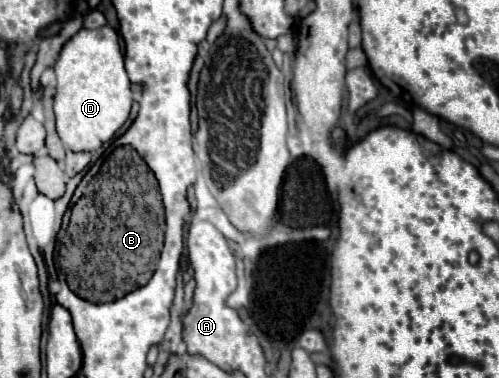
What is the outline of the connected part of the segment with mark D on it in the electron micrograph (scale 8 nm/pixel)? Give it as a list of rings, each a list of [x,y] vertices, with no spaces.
[[[82,28],[60,50],[54,64],[58,78],[54,96],[56,130],[66,148],[72,152],[94,152],[114,138],[130,116],[132,90],[124,68],[124,54],[114,28]]]

